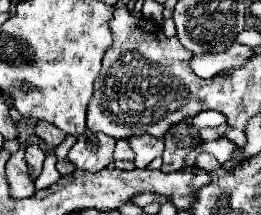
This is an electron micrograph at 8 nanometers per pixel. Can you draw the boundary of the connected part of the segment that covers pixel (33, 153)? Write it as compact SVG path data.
M27 146L25 148L25 158L27 158L27 166L31 172L31 180L37 180L37 176L41 174L41 166L45 160L45 152L39 146Z

